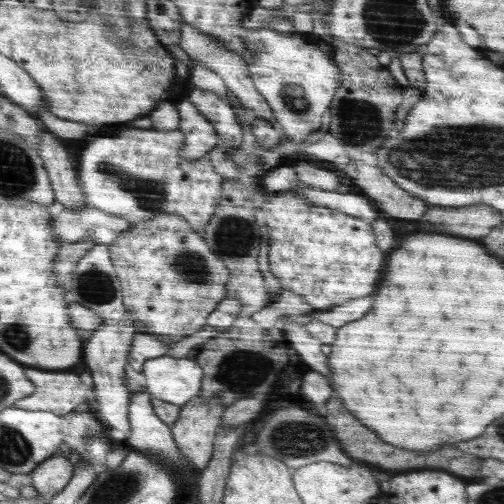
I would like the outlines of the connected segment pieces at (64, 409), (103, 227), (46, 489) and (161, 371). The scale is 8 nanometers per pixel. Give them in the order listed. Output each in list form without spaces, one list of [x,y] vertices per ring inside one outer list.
[[[30,367],[26,368],[26,376],[34,382],[37,390],[17,403],[15,408],[19,410],[67,415],[87,401],[87,391],[90,388],[85,384],[85,374]]]
[[[56,207],[53,214],[57,242],[68,244],[90,238],[97,244],[109,245],[132,223],[115,214],[96,208],[68,209]]]
[[[56,452],[52,458],[44,460],[32,472],[31,485],[38,492],[37,498],[51,502],[52,498],[74,477],[73,472],[69,458],[64,458],[62,452]]]
[[[170,354],[148,360],[143,365],[142,374],[146,377],[146,390],[152,398],[180,408],[199,396],[204,380],[203,370],[197,363],[187,358],[172,358]]]

